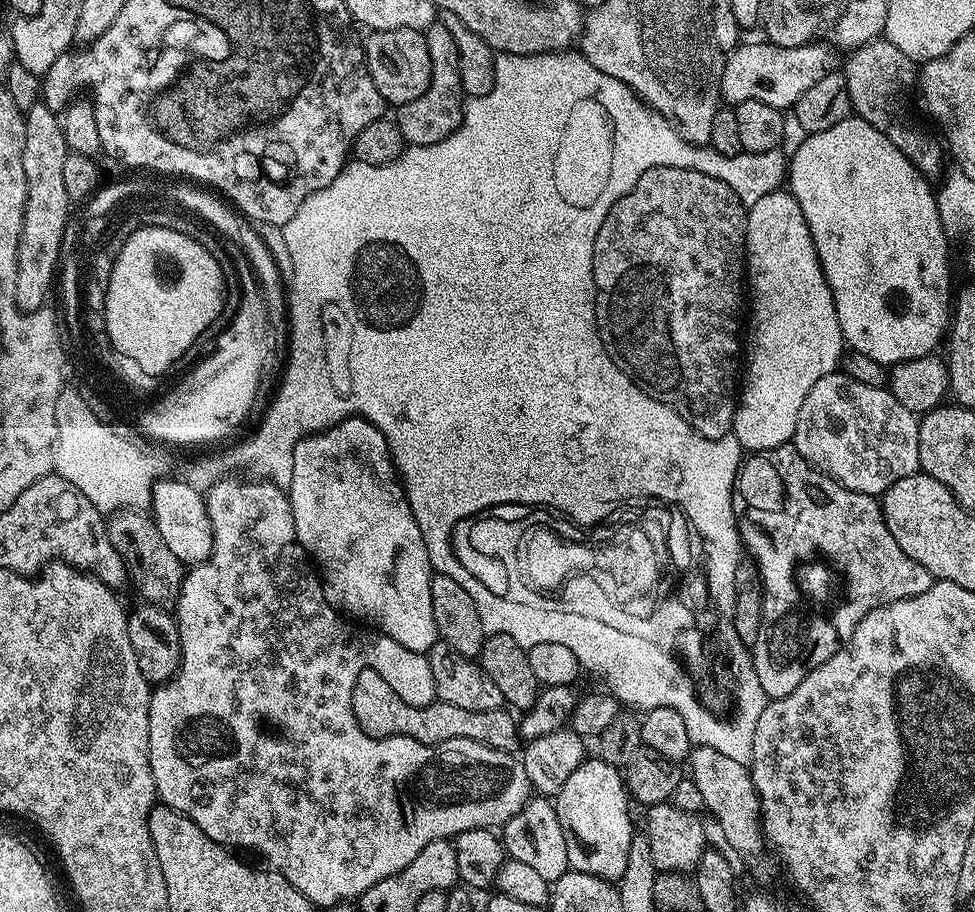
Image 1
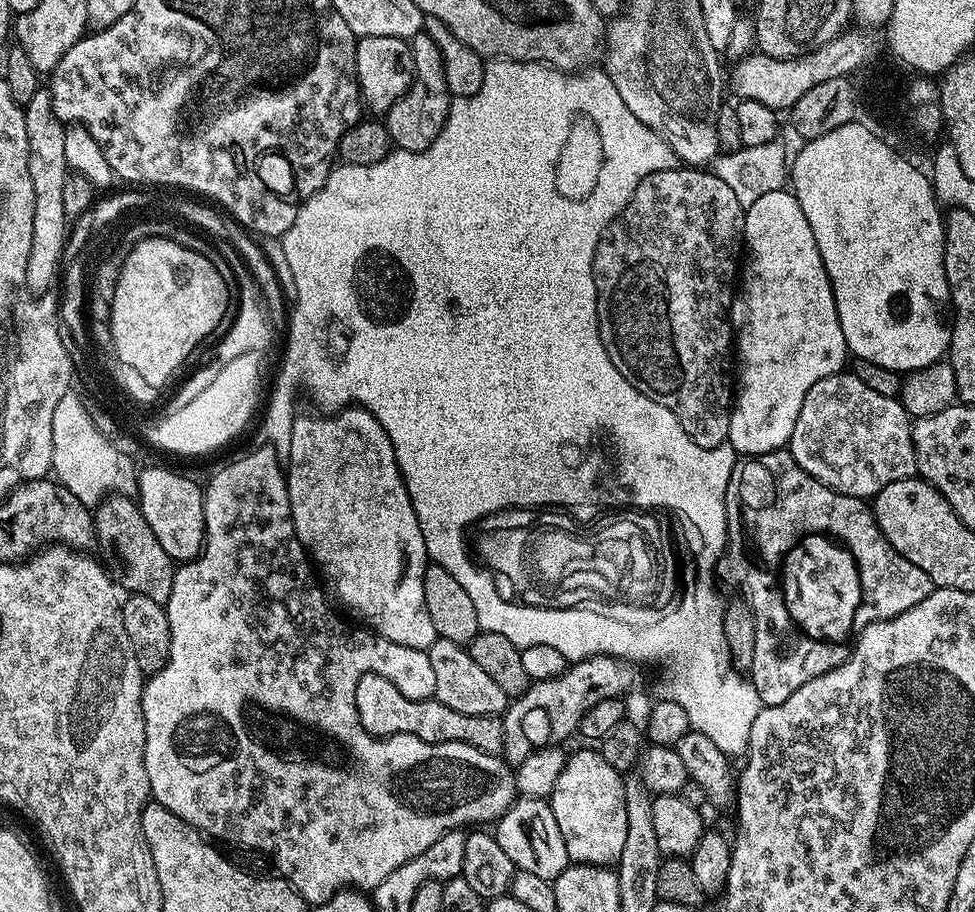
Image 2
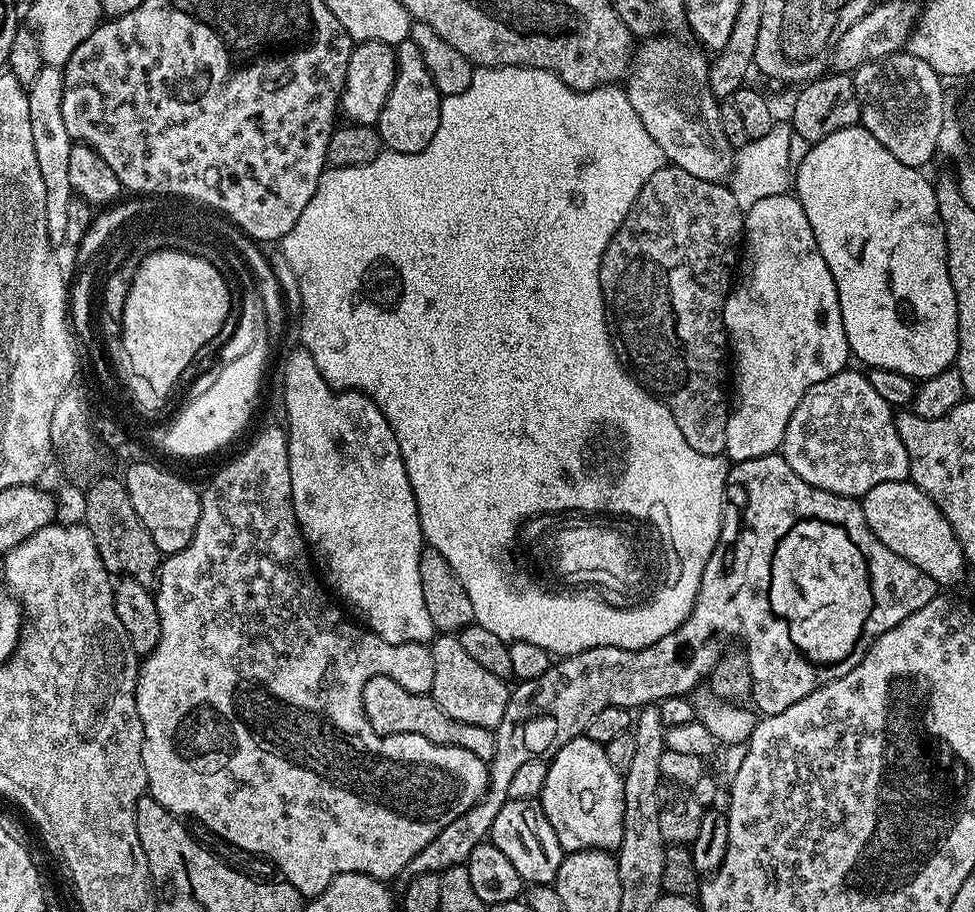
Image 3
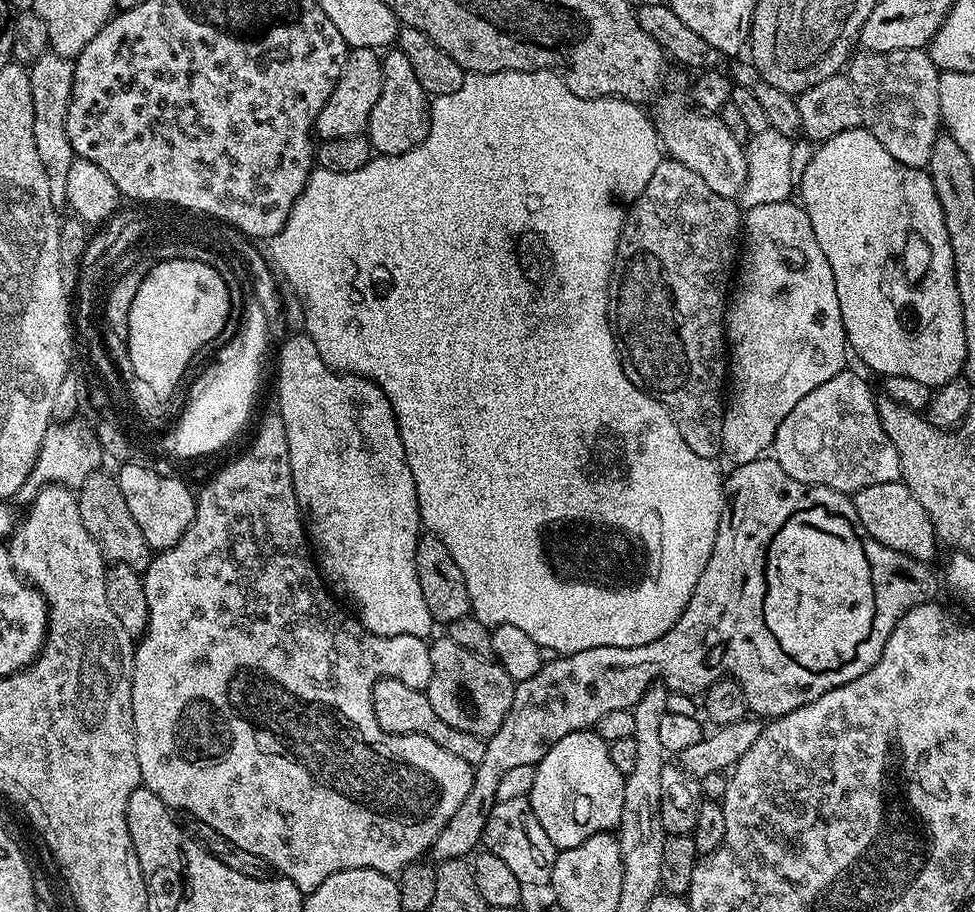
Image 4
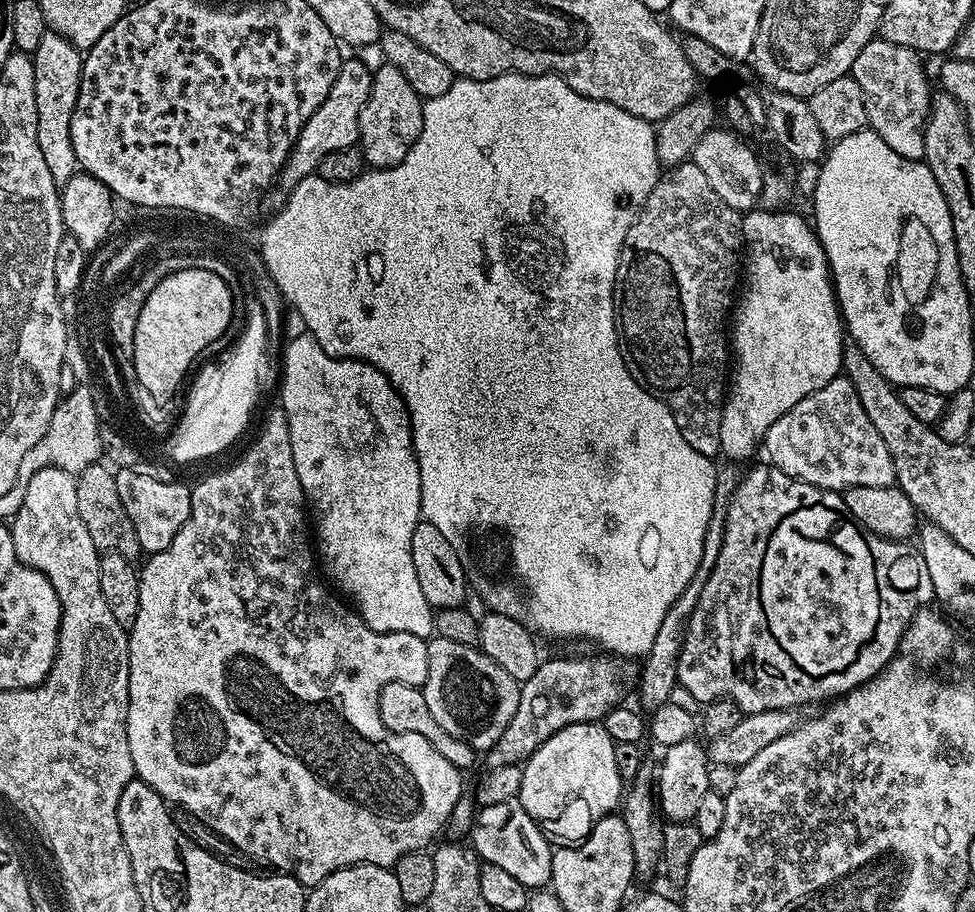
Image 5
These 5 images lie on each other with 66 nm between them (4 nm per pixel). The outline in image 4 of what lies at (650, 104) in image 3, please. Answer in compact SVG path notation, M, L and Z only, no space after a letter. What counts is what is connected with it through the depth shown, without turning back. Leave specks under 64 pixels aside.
M670 92L661 95L654 104L654 123L663 151L671 159L682 162L682 166L690 166L690 170L694 170L694 174L698 174L698 178L702 178L702 182L706 182L706 186L714 190L714 194L739 197L748 180L745 145L738 138L734 138L730 130L726 130L719 115L690 106L687 95L684 97L680 92Z

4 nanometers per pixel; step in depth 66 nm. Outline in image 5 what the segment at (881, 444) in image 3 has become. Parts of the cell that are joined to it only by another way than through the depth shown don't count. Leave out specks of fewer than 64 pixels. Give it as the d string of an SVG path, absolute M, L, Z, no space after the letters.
M841 374L834 377L822 390L814 390L794 410L786 410L770 430L764 435L763 451L768 451L767 459L773 468L782 470L786 475L819 488L843 490L854 486L874 486L875 488L891 488L896 484L896 471L890 452L886 450L886 442L882 442L882 434L874 430L874 422L866 418L866 410L862 410L862 402L849 382L848 377Z

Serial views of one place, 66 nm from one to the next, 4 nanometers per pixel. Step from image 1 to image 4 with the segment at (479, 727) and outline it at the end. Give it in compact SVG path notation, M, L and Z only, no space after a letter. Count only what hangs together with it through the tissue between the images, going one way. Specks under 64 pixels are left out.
M386 677L374 686L372 701L374 718L378 718L378 726L382 726L385 732L391 732L394 735L425 736L450 754L462 758L467 764L473 766L480 764L482 758L486 758L485 741L474 734L466 734L466 730L454 730L454 726L442 722L442 718L434 714L434 706L430 706L427 691L411 688L404 682Z

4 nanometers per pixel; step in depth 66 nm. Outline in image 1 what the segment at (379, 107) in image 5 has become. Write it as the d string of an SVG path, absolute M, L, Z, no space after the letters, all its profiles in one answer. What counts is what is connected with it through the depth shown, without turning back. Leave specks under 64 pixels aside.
M457 49L451 52L431 53L432 81L428 83L428 89L410 102L399 105L395 109L394 123L403 138L405 145L421 148L427 144L438 142L446 138L455 130L462 119L462 91L460 76L457 72Z

